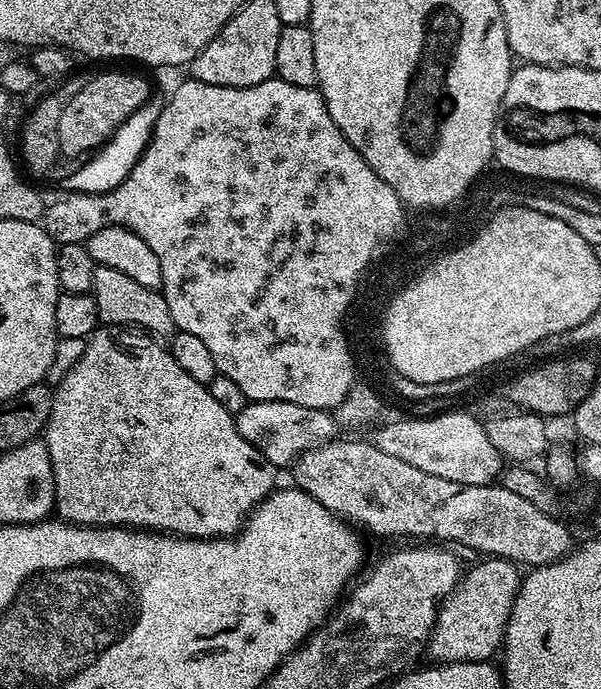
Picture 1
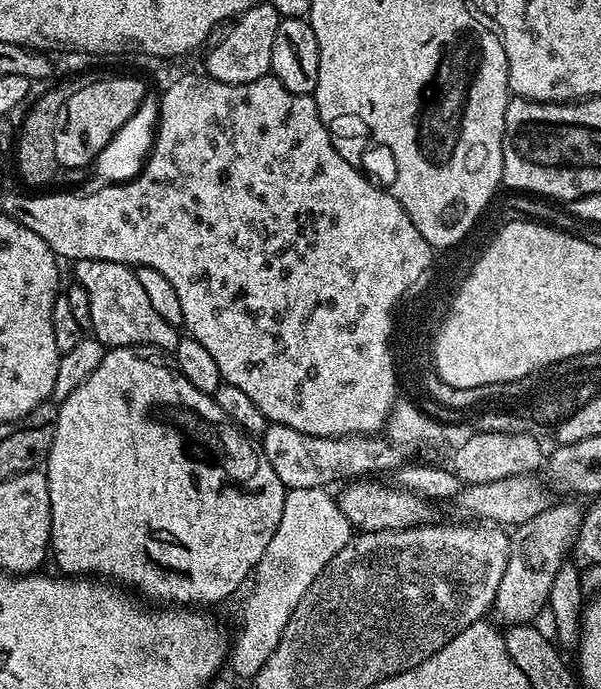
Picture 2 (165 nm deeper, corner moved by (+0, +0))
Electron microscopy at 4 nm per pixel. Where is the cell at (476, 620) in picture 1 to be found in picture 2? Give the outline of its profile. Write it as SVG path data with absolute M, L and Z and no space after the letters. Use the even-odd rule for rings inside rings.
M553 503L537 517L524 524L515 525L508 541L508 561L502 582L496 591L494 616L501 625L530 624L536 615L545 611L554 574L565 565L564 555L569 555L576 541L584 512L576 504Z

